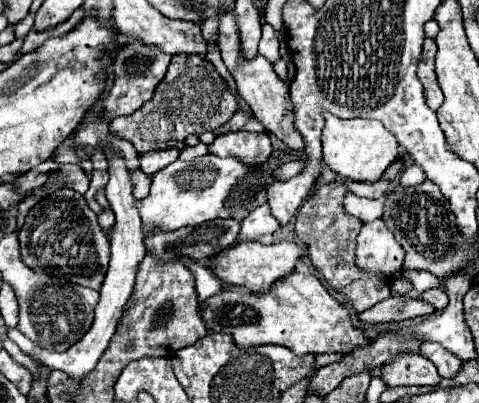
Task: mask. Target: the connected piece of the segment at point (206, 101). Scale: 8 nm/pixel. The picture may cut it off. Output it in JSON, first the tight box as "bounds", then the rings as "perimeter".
{"bounds":[110,54,240,154],"perimeter":[[[176,54],[172,56],[170,68],[158,84],[154,98],[136,110],[136,114],[114,118],[110,132],[118,132],[122,138],[132,142],[138,154],[146,154],[150,150],[158,150],[160,142],[184,140],[190,134],[200,136],[206,130],[216,130],[226,124],[236,110],[240,110],[238,96],[228,90],[226,80],[206,58],[198,54]]]}

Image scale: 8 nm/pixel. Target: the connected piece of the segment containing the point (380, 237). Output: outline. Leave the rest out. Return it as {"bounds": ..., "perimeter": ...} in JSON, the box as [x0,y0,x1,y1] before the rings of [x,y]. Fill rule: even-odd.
{"bounds":[356,218,404,276],"perimeter":[[[380,218],[362,226],[356,246],[356,266],[364,272],[380,272],[392,276],[402,270],[404,248],[398,244],[394,232]]]}

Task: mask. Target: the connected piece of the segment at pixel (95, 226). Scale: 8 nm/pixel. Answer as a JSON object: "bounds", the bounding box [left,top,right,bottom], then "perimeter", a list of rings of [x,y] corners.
{"bounds":[18,188,110,290],"perimeter":[[[66,188],[48,194],[28,212],[18,236],[22,260],[34,272],[66,278],[68,282],[100,290],[108,270],[110,242],[82,194]]]}

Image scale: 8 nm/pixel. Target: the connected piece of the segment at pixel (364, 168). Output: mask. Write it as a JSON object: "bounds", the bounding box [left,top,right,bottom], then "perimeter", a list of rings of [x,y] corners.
{"bounds":[322,114,400,182],"perimeter":[[[324,114],[326,126],[322,132],[322,148],[324,148],[324,162],[342,178],[356,180],[356,182],[376,182],[384,170],[400,160],[400,144],[396,136],[382,126],[378,120],[340,120],[334,114]]]}

